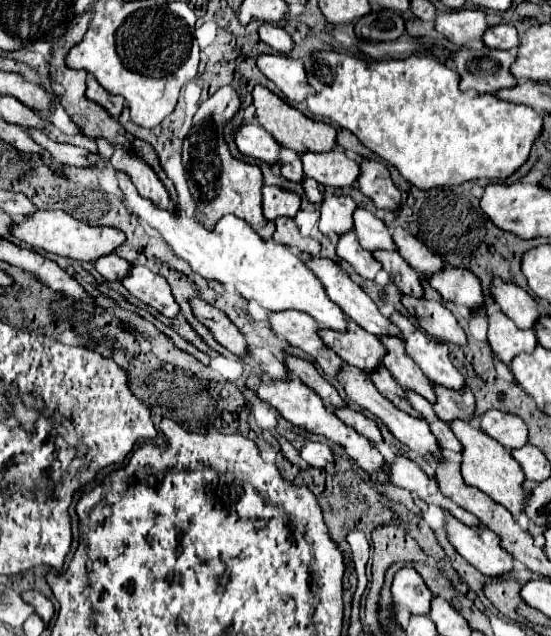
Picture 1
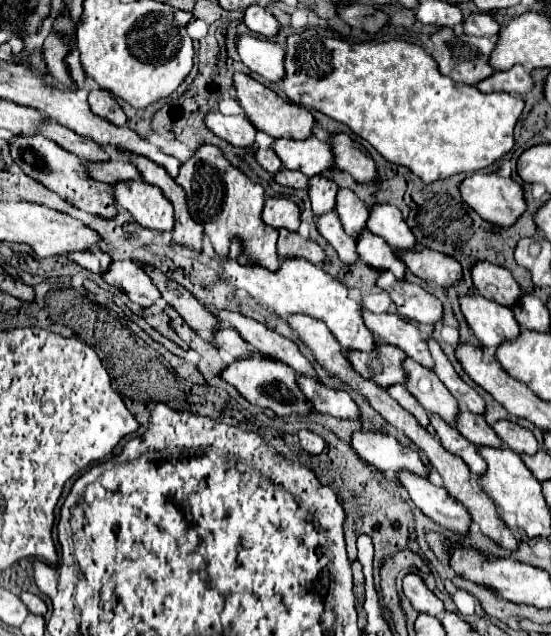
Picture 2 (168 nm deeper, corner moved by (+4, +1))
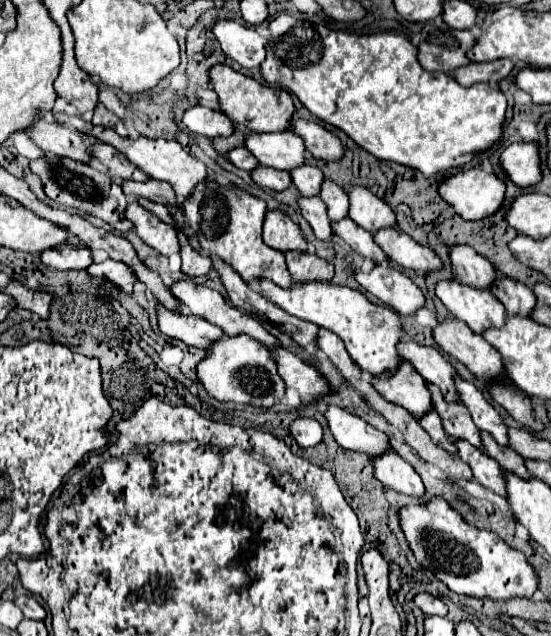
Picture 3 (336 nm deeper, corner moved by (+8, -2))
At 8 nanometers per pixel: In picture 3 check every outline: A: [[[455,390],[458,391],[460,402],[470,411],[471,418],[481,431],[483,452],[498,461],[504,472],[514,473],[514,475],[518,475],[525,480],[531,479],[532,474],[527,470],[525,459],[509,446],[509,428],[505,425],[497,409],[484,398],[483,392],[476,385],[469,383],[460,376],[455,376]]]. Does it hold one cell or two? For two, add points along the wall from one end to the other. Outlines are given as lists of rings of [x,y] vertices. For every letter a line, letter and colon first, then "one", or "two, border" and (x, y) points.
A: two, border (481, 432), (486, 431), (498, 443), (508, 446)

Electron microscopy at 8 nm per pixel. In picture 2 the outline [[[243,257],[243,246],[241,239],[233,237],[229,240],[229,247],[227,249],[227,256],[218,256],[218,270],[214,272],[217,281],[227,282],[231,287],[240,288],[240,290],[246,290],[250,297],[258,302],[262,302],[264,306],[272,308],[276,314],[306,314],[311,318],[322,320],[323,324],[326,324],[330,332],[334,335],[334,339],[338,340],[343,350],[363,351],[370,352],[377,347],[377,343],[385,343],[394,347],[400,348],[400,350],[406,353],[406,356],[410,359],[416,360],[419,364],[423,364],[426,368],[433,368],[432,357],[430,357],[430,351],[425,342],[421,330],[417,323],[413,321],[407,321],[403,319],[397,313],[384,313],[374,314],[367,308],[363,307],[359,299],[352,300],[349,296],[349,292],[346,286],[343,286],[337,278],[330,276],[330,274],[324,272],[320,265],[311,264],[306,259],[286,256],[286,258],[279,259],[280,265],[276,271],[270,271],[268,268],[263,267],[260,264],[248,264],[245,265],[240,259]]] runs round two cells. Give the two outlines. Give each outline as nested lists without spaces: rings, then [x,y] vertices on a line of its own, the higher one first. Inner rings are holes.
[[[233,237],[229,240],[227,256],[217,257],[218,270],[214,272],[217,281],[227,282],[231,287],[246,290],[250,297],[272,308],[280,316],[300,312],[322,320],[343,350],[370,352],[377,347],[377,337],[365,326],[361,316],[363,304],[357,298],[352,300],[347,287],[337,278],[324,272],[320,265],[311,264],[306,259],[286,256],[279,259],[280,265],[276,271],[270,271],[260,264],[245,265],[240,261],[241,257],[243,257],[241,239]]]
[[[365,307],[361,308],[365,326],[378,339],[378,342],[400,348],[410,359],[416,360],[426,368],[433,368],[432,357],[417,323],[403,319],[397,313],[374,314]]]

